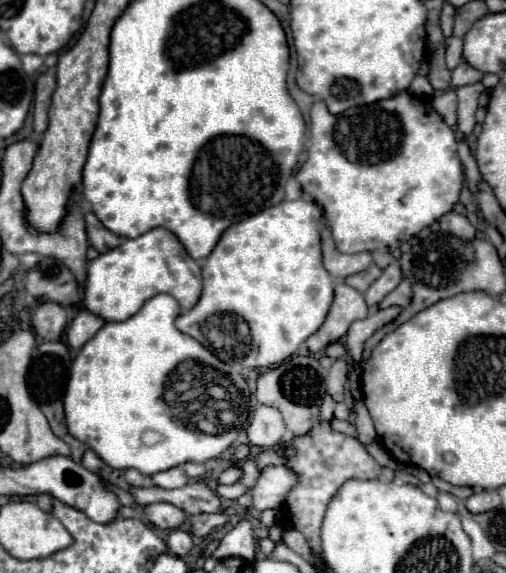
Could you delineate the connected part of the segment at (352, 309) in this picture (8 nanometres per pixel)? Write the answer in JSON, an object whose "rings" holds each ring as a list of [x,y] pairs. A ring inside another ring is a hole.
{"rings":[[[337,282],[335,300],[333,300],[331,310],[327,314],[327,320],[323,322],[323,326],[313,336],[307,338],[309,352],[319,352],[327,344],[337,342],[341,336],[347,334],[349,326],[355,320],[367,318],[367,314],[369,314],[369,310],[367,310],[363,294],[359,290],[353,290],[345,282]]]}

